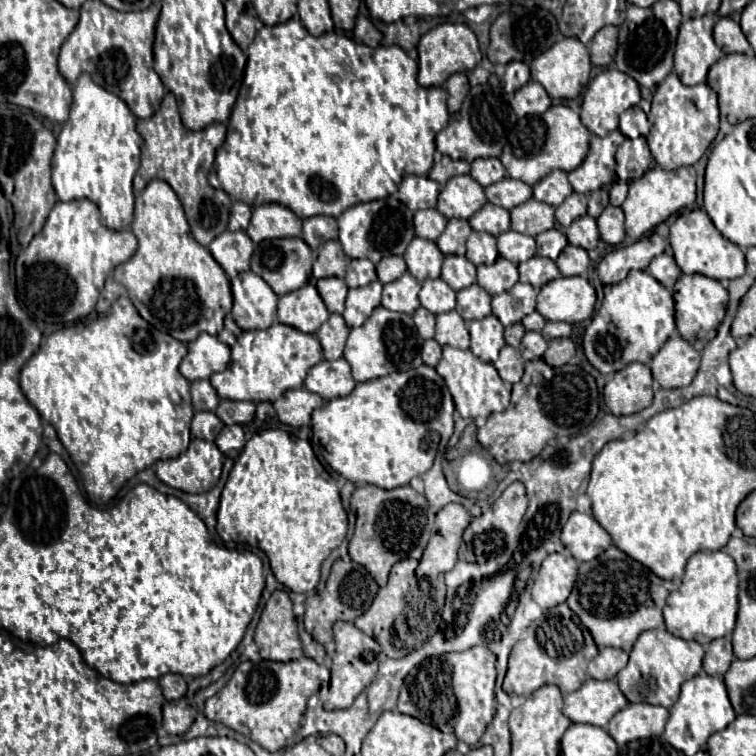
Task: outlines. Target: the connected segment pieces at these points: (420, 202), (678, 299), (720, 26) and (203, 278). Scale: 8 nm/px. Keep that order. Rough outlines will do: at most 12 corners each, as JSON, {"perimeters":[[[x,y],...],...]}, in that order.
{"perimeters":[[[403,177],[397,193],[411,211],[435,207],[439,183]],[[681,275],[677,331],[693,343],[725,317],[729,295],[717,279]],[[719,17],[713,37],[723,53],[747,53],[747,37],[731,17]],[[165,181],[137,197],[115,269],[139,315],[183,343],[217,335],[229,279]]]}

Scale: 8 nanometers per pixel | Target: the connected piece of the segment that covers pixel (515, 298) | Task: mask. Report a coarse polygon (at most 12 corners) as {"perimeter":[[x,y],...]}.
{"perimeter":[[515,283],[493,297],[493,315],[507,327],[535,311],[537,291]]}

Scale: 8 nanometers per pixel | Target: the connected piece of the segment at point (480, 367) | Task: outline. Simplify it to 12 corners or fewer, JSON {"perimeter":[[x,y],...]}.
{"perimeter":[[443,347],[435,369],[461,417],[489,417],[511,389],[469,349]]}

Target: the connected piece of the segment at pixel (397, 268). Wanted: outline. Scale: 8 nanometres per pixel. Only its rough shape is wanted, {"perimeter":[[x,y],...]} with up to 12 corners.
{"perimeter":[[387,255],[377,265],[377,279],[391,283],[405,271],[405,259]]}

